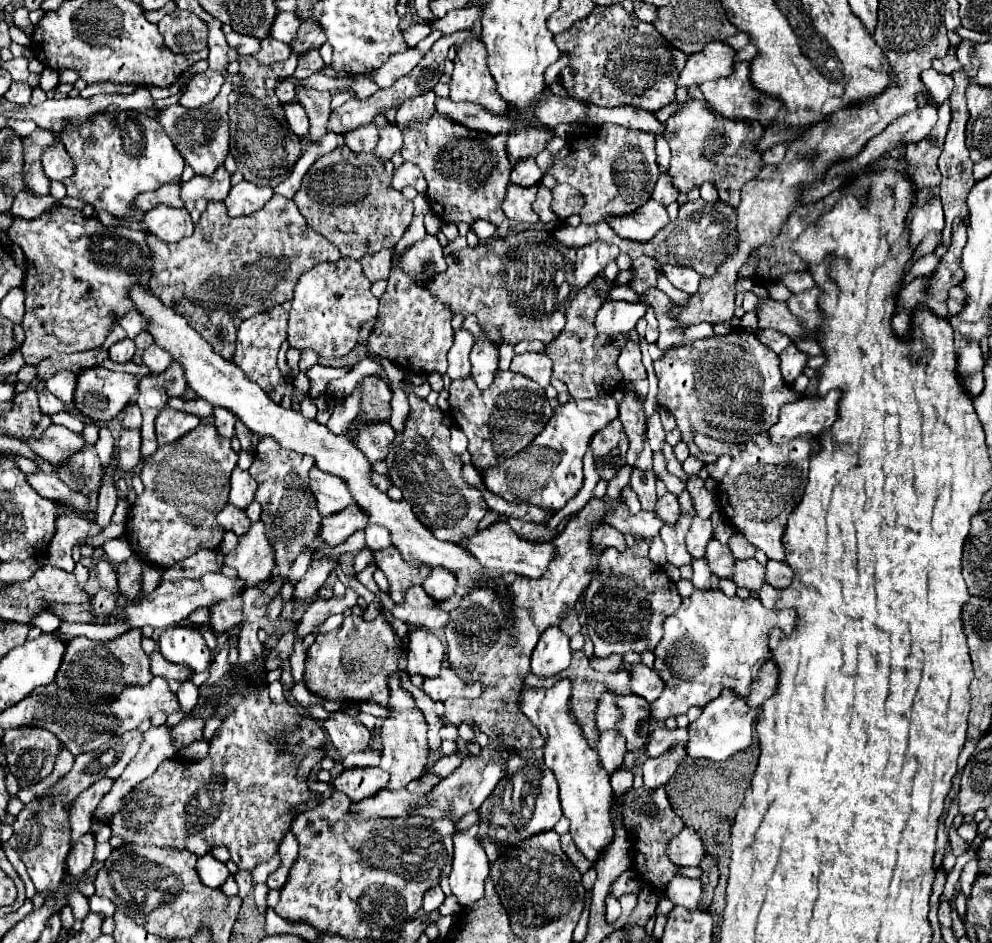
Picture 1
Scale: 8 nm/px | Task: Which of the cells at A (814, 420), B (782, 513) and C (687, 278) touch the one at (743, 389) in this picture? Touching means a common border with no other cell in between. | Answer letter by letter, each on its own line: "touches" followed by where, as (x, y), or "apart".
A: touches (780, 410)
B: touches (721, 439)
C: apart

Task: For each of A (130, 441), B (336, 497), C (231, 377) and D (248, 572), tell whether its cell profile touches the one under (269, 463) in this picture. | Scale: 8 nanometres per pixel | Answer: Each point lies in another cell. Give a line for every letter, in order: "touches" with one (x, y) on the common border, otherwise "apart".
A: apart
B: touches (311, 493)
C: touches (290, 449)
D: touches (269, 541)

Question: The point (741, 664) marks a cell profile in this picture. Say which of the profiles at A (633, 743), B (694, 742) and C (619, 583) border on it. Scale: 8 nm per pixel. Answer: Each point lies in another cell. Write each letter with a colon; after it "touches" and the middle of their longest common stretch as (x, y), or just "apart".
A: touches (650, 714)
B: touches (721, 693)
C: touches (664, 620)

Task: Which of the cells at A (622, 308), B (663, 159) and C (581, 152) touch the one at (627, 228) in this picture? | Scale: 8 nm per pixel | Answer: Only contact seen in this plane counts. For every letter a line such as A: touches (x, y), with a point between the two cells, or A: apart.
A: apart
B: apart
C: touches (628, 212)

